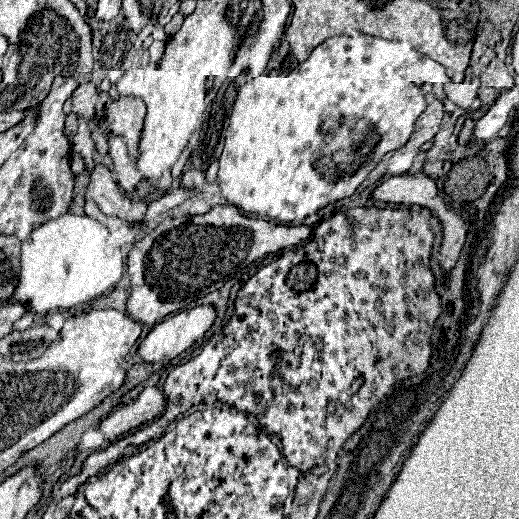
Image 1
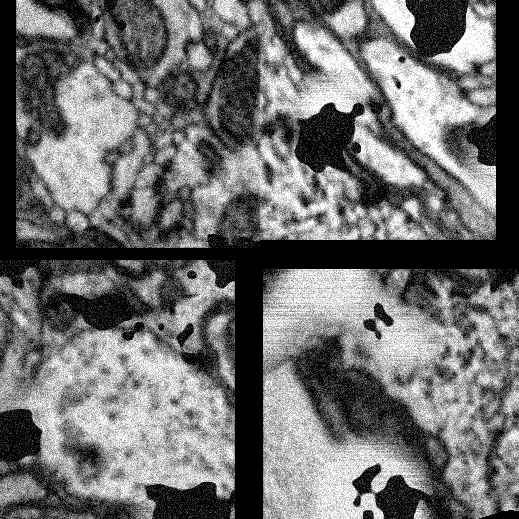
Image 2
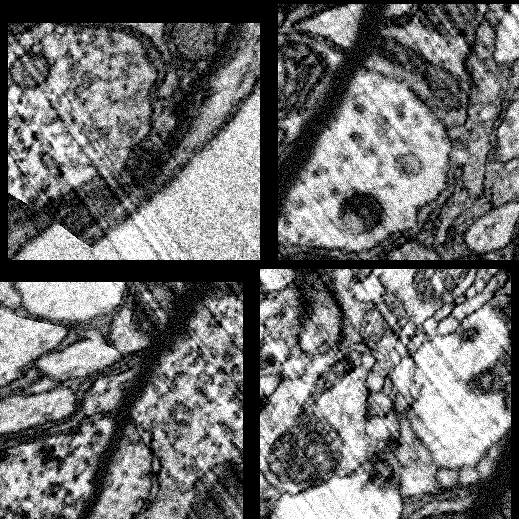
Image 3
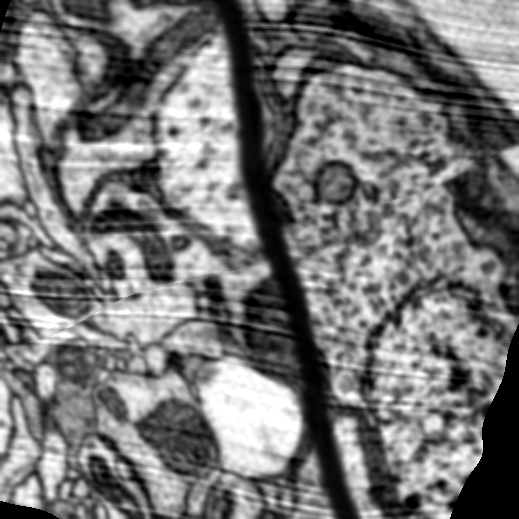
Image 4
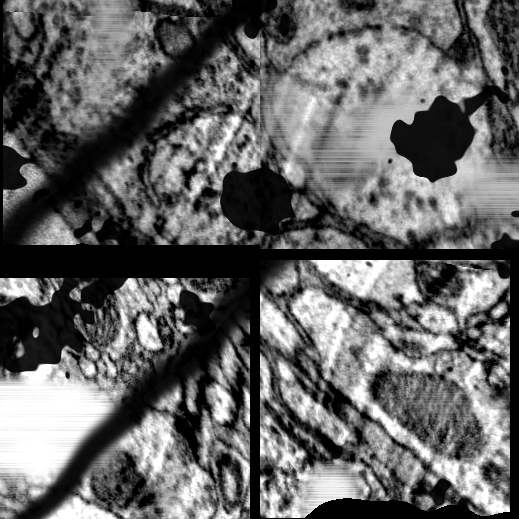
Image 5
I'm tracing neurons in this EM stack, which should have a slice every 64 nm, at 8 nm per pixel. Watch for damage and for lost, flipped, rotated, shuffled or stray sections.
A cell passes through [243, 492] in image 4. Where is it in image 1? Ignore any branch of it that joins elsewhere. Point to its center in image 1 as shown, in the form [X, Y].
[0, 322]

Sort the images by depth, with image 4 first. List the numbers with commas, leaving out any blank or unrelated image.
4, 3, 2, 5, 1

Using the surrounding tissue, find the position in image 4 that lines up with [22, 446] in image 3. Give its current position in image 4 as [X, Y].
[388, 454]

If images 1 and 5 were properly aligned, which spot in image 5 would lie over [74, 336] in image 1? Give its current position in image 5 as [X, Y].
[357, 326]

